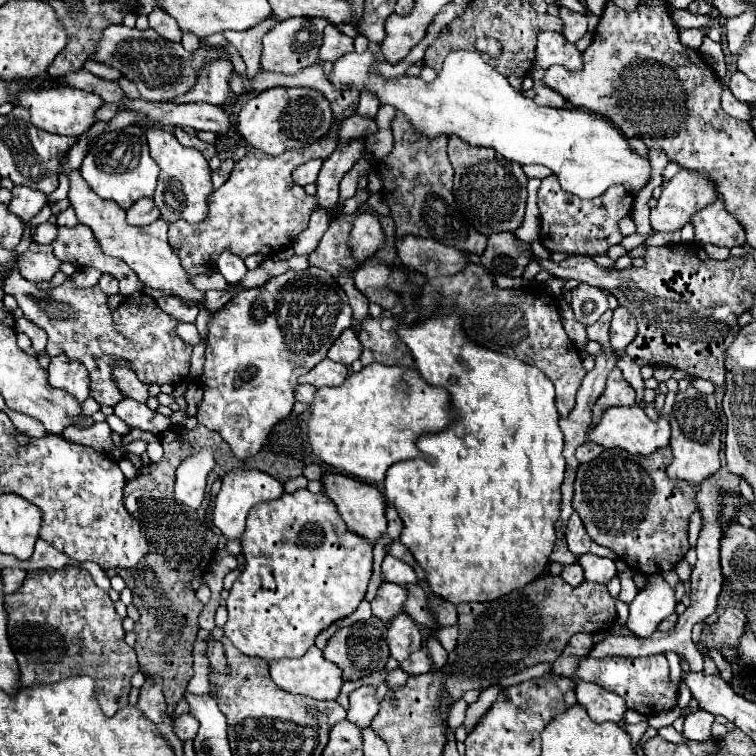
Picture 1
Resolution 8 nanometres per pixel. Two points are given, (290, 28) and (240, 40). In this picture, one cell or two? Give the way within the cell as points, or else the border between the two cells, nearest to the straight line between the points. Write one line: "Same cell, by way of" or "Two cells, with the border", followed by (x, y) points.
Two cells, with the border (260, 72), (260, 60), (261, 53), (263, 50), (263, 37), (270, 30), (273, 30), (274, 26), (280, 20)

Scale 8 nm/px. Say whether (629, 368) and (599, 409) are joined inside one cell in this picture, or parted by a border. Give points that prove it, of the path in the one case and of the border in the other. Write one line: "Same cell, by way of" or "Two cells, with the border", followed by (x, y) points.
Two cells, with the border (616, 366), (621, 370), (623, 379), (625, 379), (625, 381), (629, 383), (630, 388), (634, 389), (634, 392), (636, 393), (636, 404)

